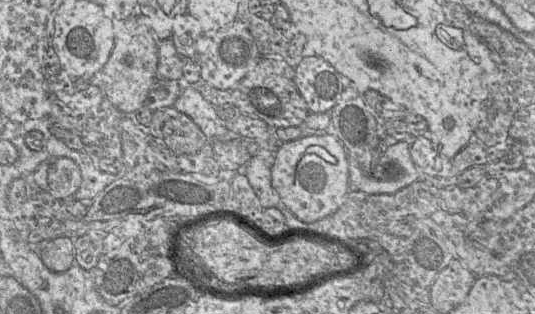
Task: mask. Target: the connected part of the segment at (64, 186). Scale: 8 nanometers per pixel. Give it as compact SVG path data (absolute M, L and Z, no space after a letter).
M58 158L49 164L48 192L58 200L73 199L81 185L81 172L70 158Z

